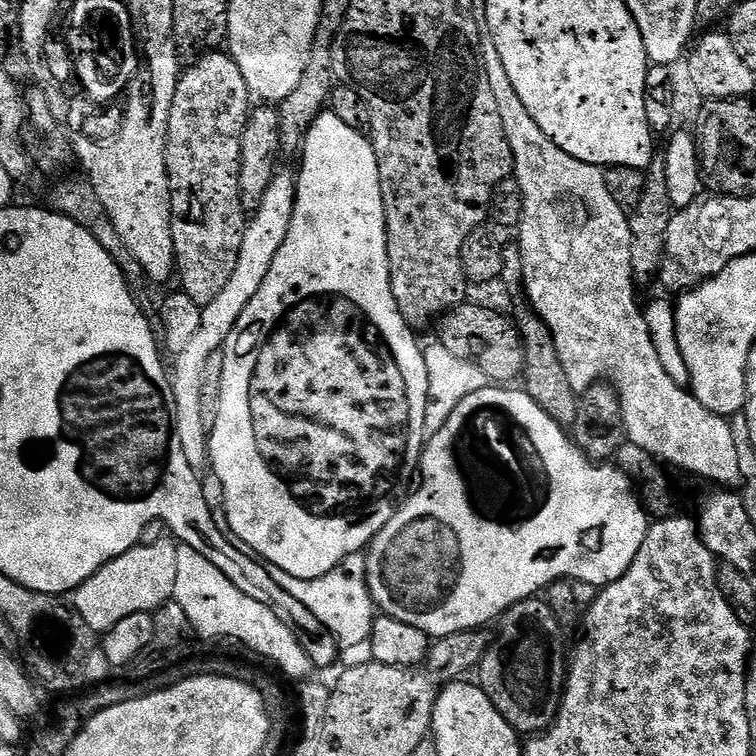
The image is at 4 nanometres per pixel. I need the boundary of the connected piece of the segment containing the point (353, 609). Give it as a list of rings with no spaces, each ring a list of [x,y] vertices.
[[[355,552],[350,554],[330,574],[322,574],[318,578],[294,578],[294,574],[286,574],[286,570],[281,570],[279,566],[266,563],[266,574],[282,586],[314,614],[320,622],[335,636],[336,643],[341,649],[356,648],[371,639],[375,619],[378,615],[378,609],[368,585],[368,557],[364,552]]]

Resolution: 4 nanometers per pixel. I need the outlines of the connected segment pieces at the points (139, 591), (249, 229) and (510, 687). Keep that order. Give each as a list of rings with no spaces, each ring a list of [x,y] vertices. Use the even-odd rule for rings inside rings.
[[[170,538],[136,545],[126,554],[106,563],[74,593],[74,607],[98,634],[117,625],[129,614],[156,611],[172,599],[178,570],[177,543]]]
[[[277,171],[276,177],[270,182],[266,195],[256,212],[247,217],[242,238],[242,250],[238,254],[238,266],[234,266],[234,274],[230,274],[230,282],[214,298],[214,302],[203,305],[200,309],[202,323],[199,324],[194,339],[190,341],[186,350],[175,353],[176,365],[171,365],[170,379],[174,390],[174,406],[176,407],[176,429],[178,439],[182,441],[182,450],[186,454],[186,462],[197,470],[207,469],[210,464],[208,454],[208,437],[210,433],[202,426],[202,382],[206,362],[215,352],[224,347],[226,338],[230,338],[230,330],[242,318],[242,310],[250,306],[250,298],[258,294],[258,286],[270,272],[270,262],[274,262],[274,254],[286,242],[286,234],[290,230],[290,218],[294,214],[296,205],[296,176],[293,173]]]
[[[533,598],[509,608],[499,617],[499,624],[500,633],[494,636],[494,642],[489,643],[480,663],[478,687],[486,694],[486,698],[490,698],[490,702],[494,702],[494,710],[498,710],[498,714],[502,714],[506,722],[510,722],[517,734],[543,734],[555,722],[560,709],[560,699],[564,696],[566,652],[564,656],[564,636],[560,633],[562,622],[555,616],[547,599]]]

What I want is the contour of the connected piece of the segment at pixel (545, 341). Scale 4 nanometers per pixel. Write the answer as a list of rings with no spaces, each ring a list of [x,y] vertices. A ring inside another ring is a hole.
[[[519,243],[504,244],[502,274],[499,283],[504,284],[505,290],[510,295],[516,296],[512,300],[513,306],[516,307],[514,319],[520,330],[520,335],[524,338],[524,349],[526,350],[526,362],[522,377],[523,391],[528,392],[530,398],[534,398],[534,402],[538,402],[538,406],[542,406],[542,410],[546,410],[546,414],[550,414],[550,418],[554,418],[559,424],[565,426],[572,425],[578,411],[578,393],[570,386],[570,382],[566,378],[566,370],[562,370],[562,361],[558,358],[558,350],[554,346],[554,338],[550,334],[546,322],[542,322],[540,315],[532,309],[532,305],[524,297],[524,271],[522,270],[522,254]]]

